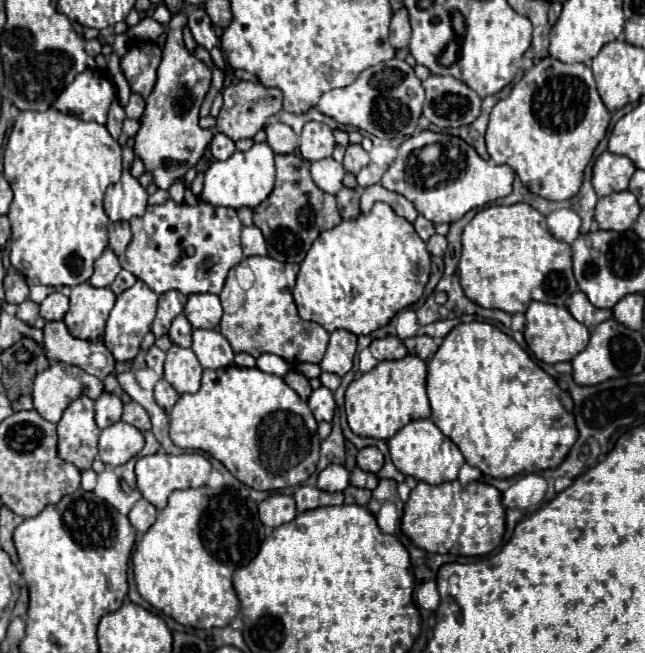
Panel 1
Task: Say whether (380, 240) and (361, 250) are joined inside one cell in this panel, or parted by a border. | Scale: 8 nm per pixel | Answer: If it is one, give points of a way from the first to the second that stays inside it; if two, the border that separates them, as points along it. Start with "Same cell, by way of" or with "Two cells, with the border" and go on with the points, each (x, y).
Same cell, by way of (370, 245)

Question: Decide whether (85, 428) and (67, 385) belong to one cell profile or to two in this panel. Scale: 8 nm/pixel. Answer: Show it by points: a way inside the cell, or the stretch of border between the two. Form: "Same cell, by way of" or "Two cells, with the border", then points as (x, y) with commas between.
Two cells, with the border (56, 424), (61, 420), (65, 409), (75, 399), (87, 396), (95, 400)

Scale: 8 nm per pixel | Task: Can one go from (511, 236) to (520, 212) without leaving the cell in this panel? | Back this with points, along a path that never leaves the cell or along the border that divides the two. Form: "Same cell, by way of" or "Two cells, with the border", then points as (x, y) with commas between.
Same cell, by way of (509, 223)

